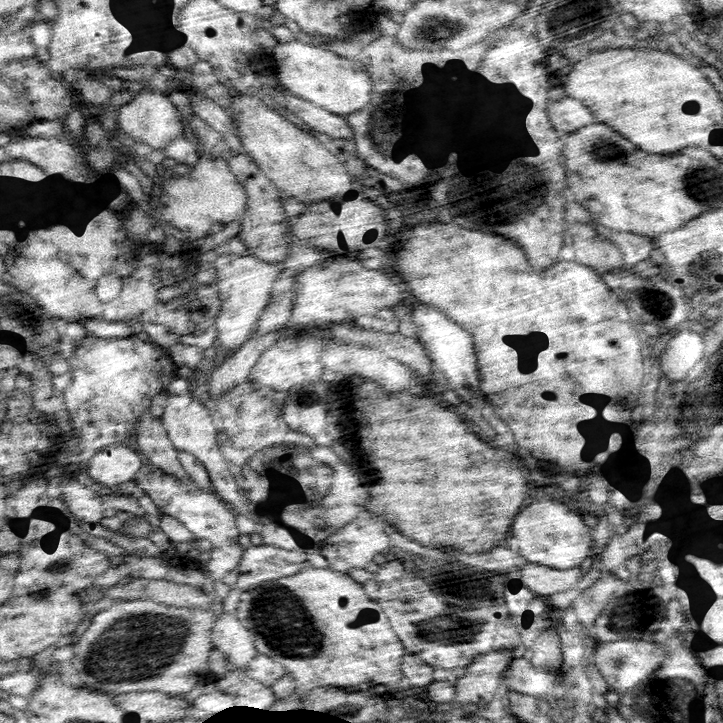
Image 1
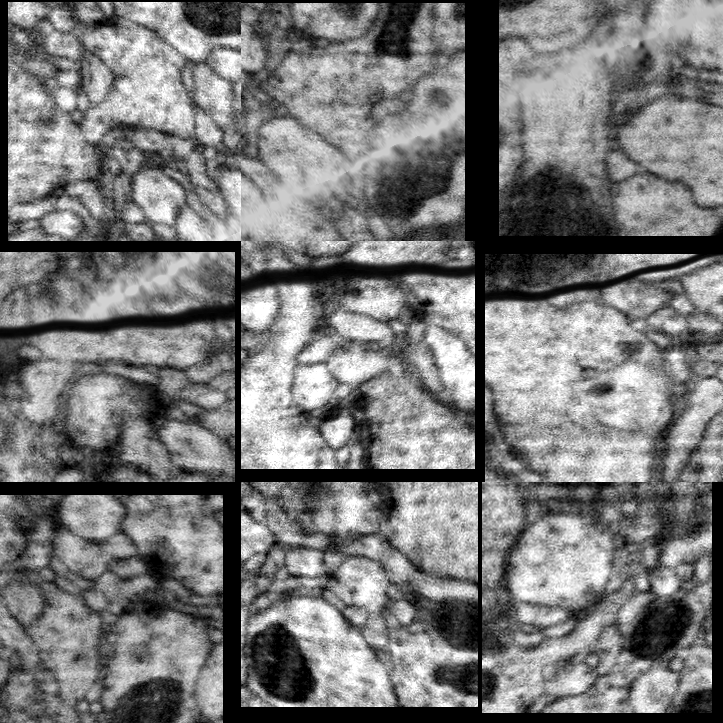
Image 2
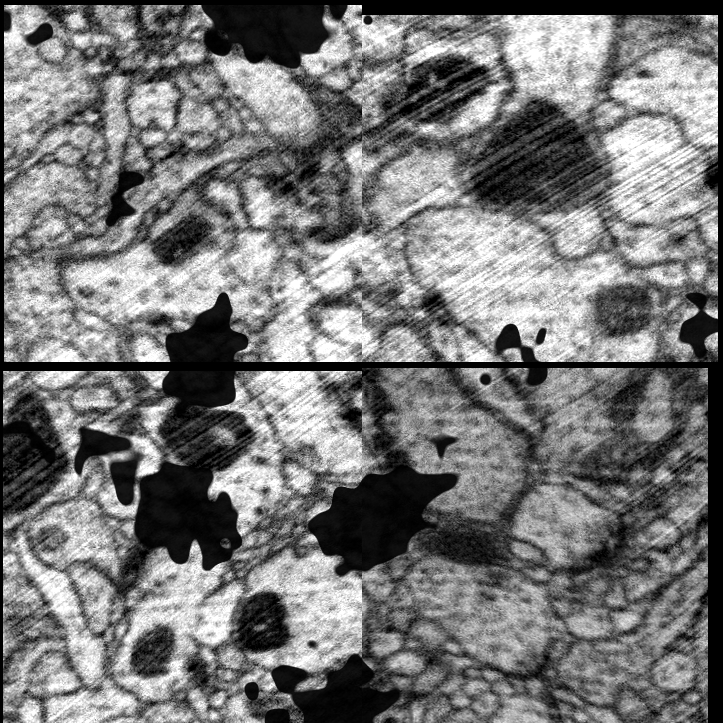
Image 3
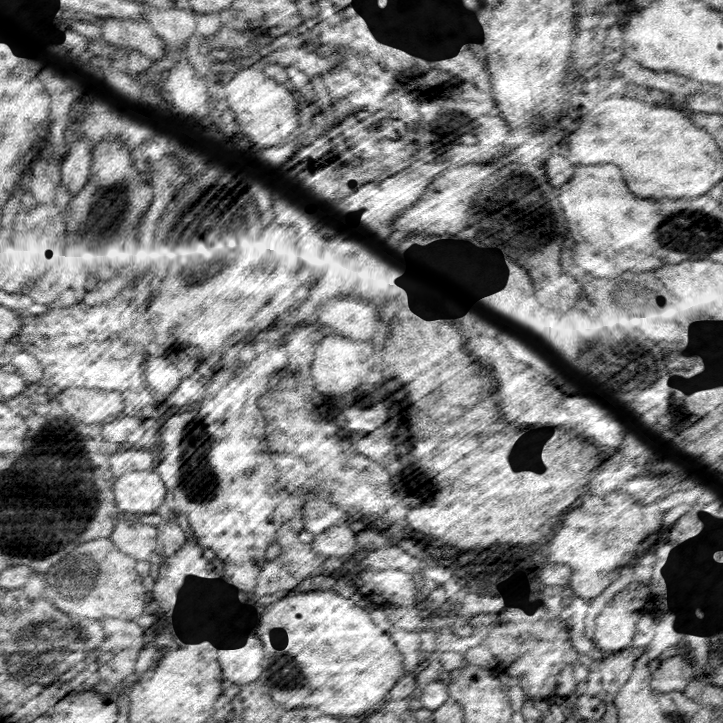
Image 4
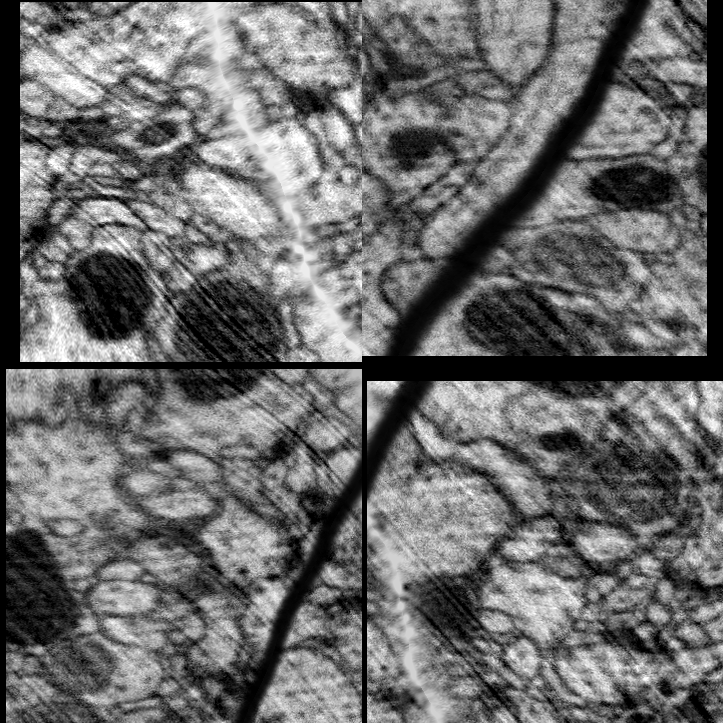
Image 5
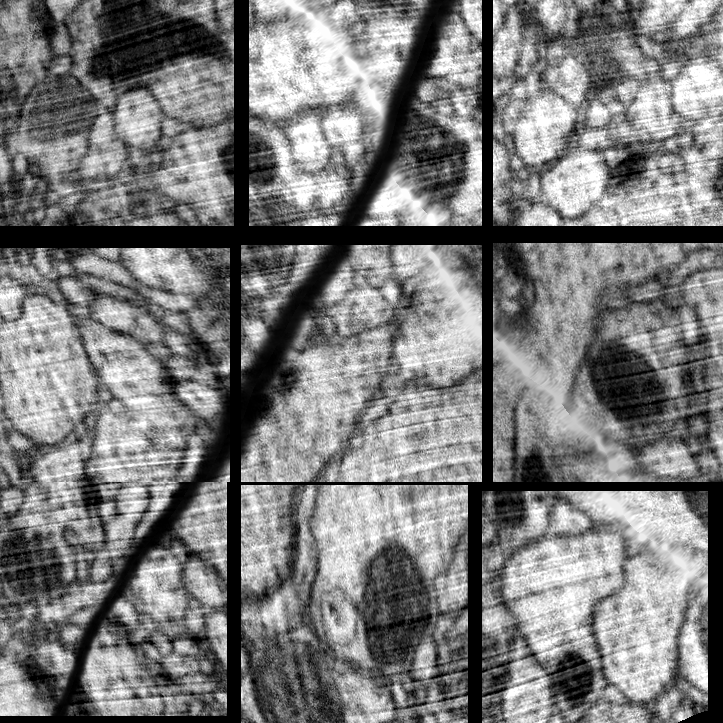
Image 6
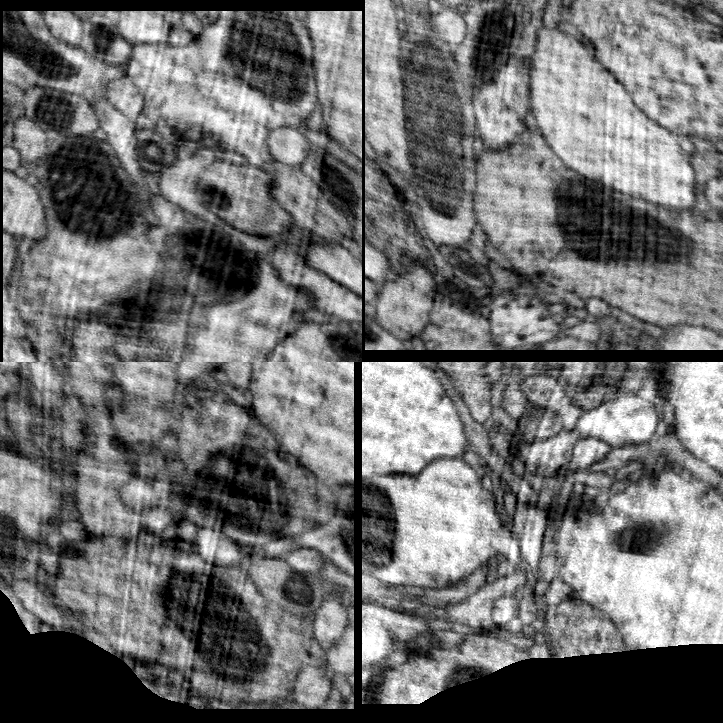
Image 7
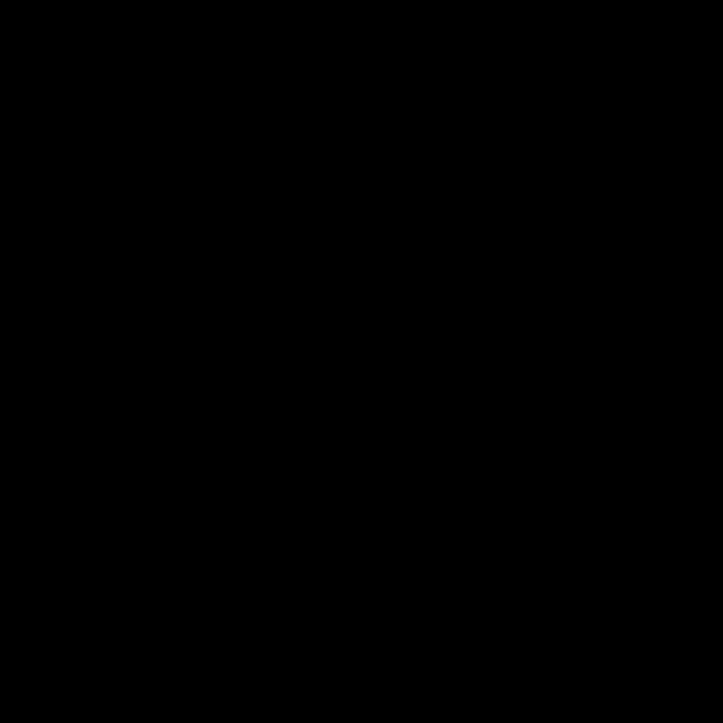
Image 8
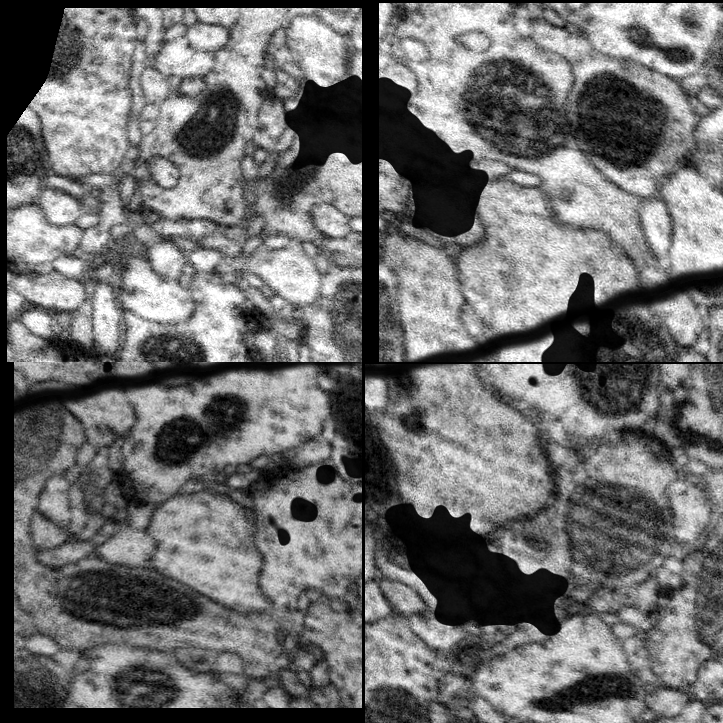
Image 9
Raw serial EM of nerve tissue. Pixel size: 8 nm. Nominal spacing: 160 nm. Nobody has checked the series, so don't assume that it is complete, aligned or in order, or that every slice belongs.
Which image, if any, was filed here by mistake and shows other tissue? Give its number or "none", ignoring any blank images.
7

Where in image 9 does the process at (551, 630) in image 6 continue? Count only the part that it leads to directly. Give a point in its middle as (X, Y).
(714, 249)

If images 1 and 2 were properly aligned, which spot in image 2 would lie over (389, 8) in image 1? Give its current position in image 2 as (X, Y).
(375, 85)

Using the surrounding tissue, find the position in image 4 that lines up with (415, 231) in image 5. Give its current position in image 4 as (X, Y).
(426, 198)

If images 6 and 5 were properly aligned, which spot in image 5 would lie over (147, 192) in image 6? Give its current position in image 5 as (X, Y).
(195, 603)

